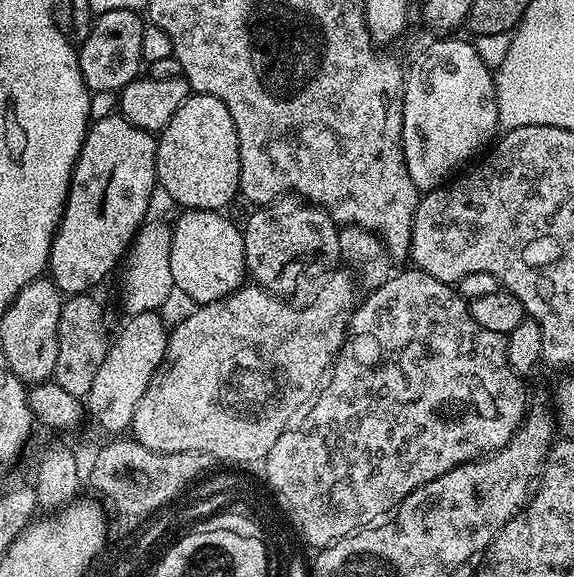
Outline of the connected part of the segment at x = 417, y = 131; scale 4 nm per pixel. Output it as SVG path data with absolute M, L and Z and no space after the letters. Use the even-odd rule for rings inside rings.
M457 37L438 38L441 40L431 44L414 61L413 68L408 68L407 71L401 148L405 154L407 173L411 173L411 181L415 181L417 190L421 193L434 191L446 182L454 172L464 168L470 162L468 159L472 155L478 154L477 156L480 156L490 146L491 140L499 131L497 85L494 72L483 61L483 57L479 57L476 46L468 38L465 38L466 40L453 38Z

